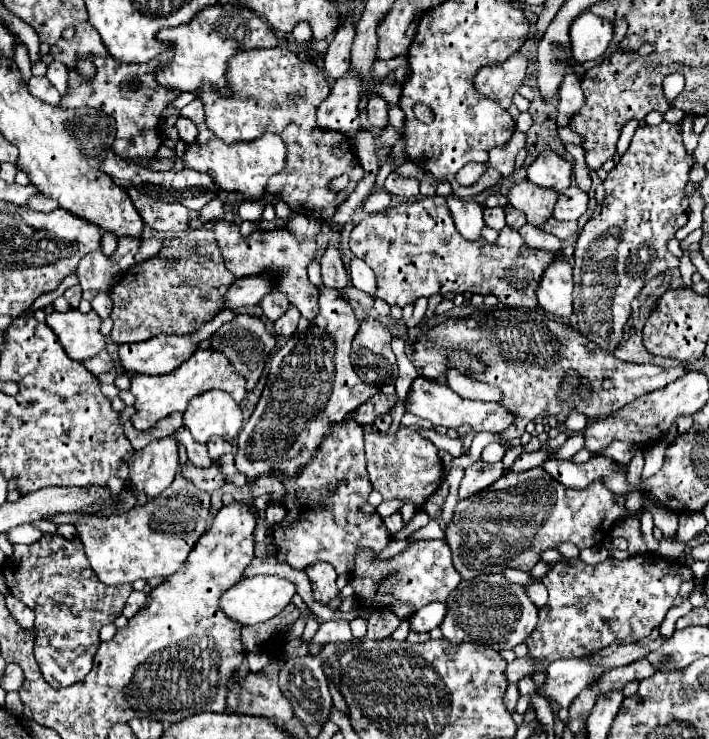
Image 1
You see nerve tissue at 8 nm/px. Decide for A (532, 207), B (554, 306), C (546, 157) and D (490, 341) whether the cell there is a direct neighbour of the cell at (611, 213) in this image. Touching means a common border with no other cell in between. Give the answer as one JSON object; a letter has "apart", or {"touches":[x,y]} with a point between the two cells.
{"A":"apart","B":{"touches":[573,287]},"C":"apart","D":{"touches":[594,343]}}

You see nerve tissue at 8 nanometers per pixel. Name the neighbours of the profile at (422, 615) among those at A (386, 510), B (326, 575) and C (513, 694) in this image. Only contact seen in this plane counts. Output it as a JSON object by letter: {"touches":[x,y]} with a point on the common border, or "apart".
{"A":"apart","B":"apart","C":"apart"}

